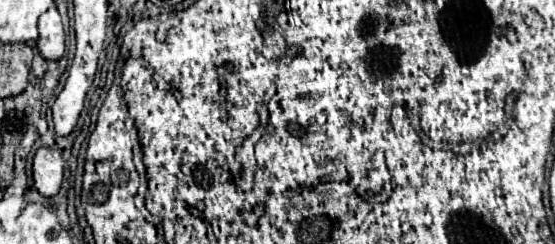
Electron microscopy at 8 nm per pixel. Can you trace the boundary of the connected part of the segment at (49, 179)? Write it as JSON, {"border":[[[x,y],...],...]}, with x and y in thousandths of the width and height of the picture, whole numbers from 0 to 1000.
{"border":[[[88,602],[67,611],[59,643],[59,742],[63,775],[77,807],[95,807],[106,791],[114,742],[114,652],[106,619]]]}

